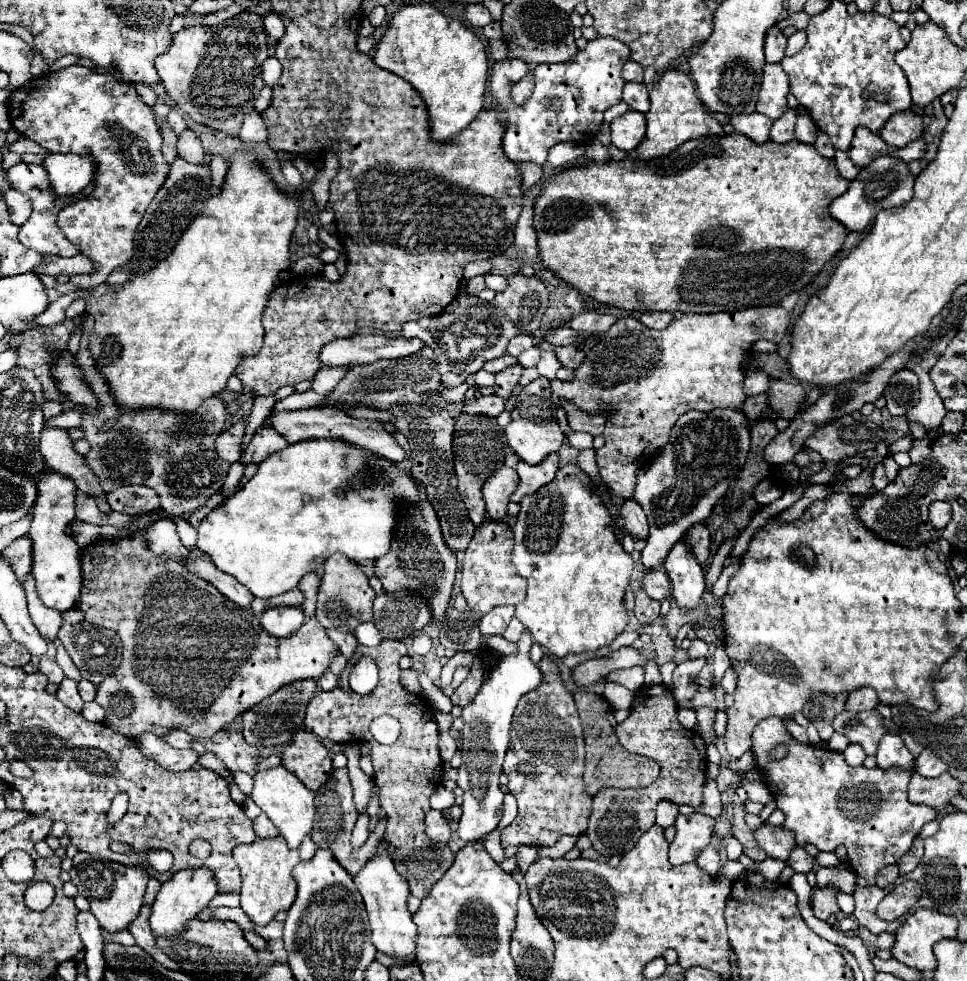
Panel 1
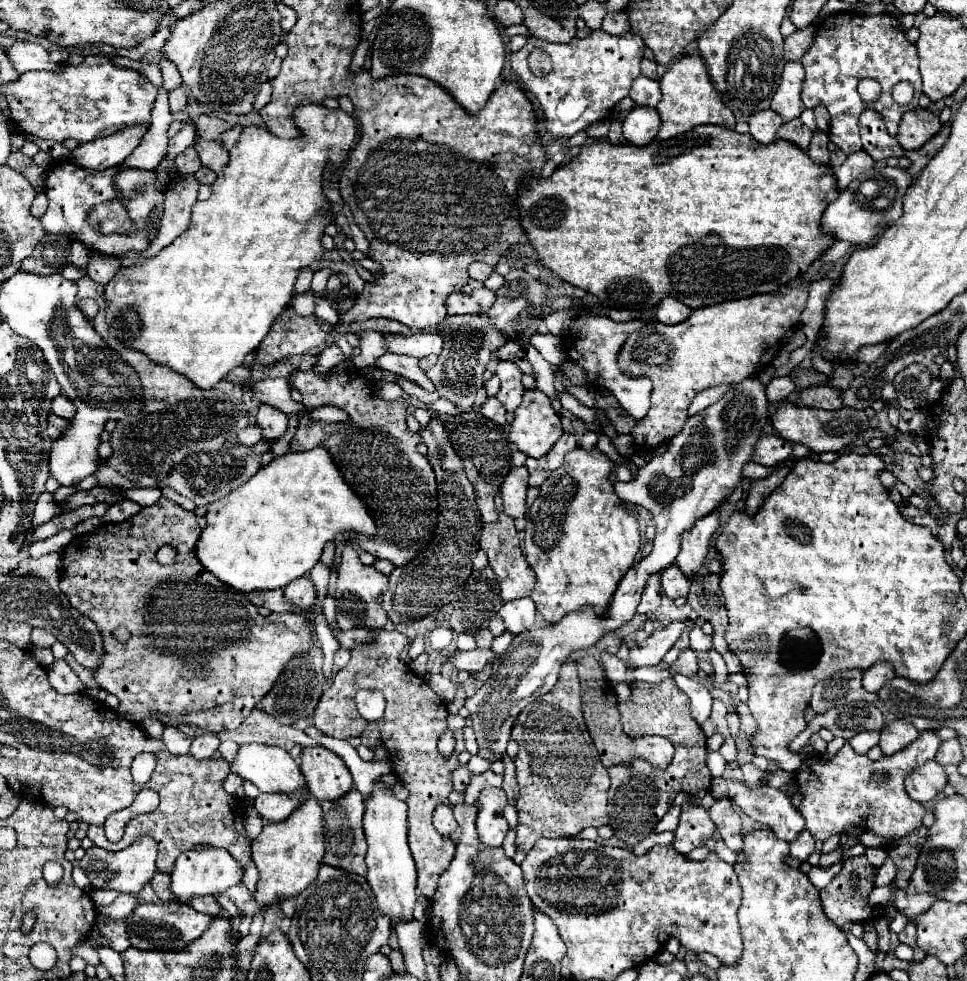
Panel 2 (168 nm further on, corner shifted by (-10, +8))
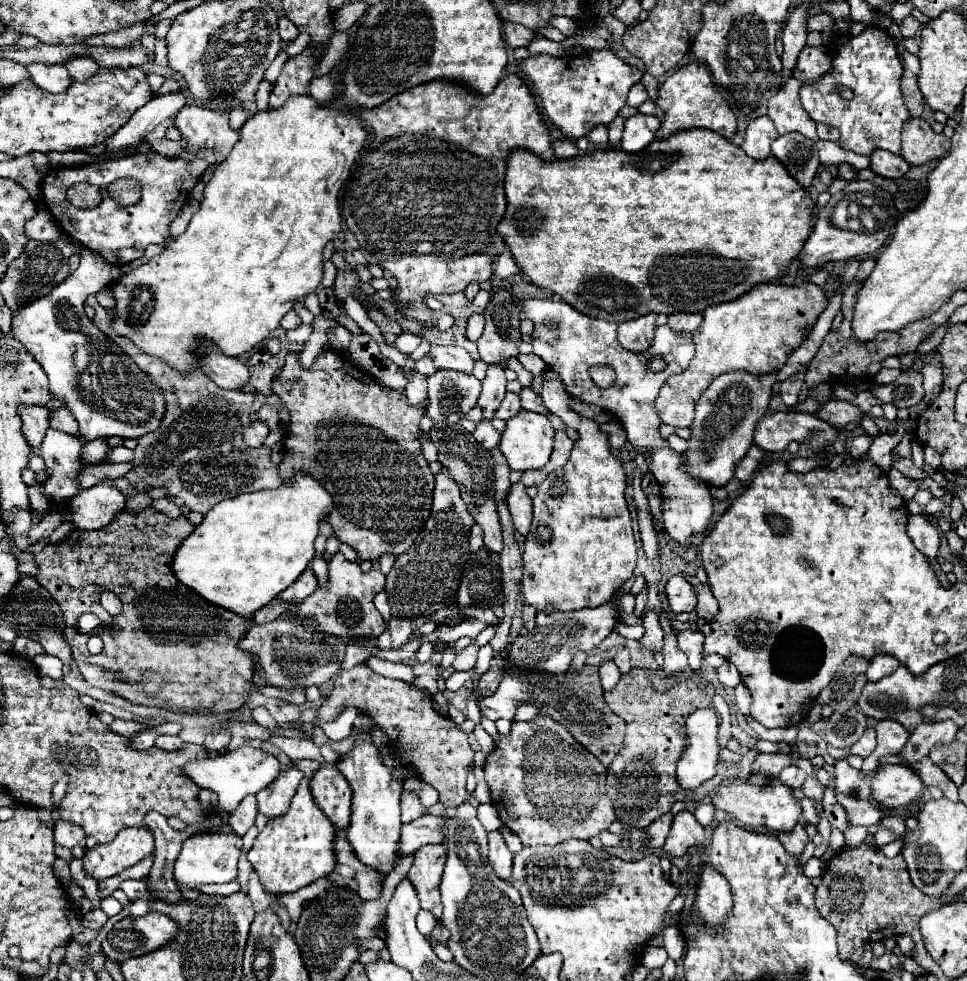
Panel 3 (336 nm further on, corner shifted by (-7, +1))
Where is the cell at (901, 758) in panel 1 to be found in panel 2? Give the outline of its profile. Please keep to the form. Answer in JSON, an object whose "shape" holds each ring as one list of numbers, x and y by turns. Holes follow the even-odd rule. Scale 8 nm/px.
{"shape":[[893,720,887,722,885,728,881,728,879,748,883,750,883,754,893,754,911,744,917,736,919,732,915,730,913,724,909,724,909,720]]}

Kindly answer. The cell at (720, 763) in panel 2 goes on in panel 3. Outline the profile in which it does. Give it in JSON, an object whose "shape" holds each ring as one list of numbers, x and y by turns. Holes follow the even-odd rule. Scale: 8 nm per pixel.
{"shape":[[712,707,696,709,686,719,688,747,678,763,678,783,686,789,696,789,706,779,716,775,718,763,718,717]]}

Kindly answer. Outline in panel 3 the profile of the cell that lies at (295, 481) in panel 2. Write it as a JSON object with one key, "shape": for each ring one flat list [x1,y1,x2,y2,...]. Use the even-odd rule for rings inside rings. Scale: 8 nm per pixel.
{"shape":[[298,471,290,481,282,483,276,489,262,489,238,495,234,499,222,501,214,505,204,521,192,531,192,535,178,547,174,557,174,573,176,577,206,601,214,605,222,605,242,617,250,617,254,611,270,603,280,591,290,587,302,571,314,559,314,539,318,537,320,523,334,509,330,493,306,471]]}

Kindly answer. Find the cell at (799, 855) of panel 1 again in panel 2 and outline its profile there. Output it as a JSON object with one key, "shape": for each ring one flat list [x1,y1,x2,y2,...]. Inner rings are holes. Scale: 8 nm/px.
{"shape":[[803,830,793,842,791,842,791,856,805,862,809,854,813,854,817,848,815,848,815,840,813,836,809,834,809,830]]}

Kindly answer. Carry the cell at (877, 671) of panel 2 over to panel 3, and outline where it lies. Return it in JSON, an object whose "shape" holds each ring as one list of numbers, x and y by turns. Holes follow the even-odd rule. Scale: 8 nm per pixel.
{"shape":[[880,655,880,657,874,657,866,669,866,679,870,683,876,683,880,681,882,677,888,677,890,673,894,673,898,669,898,659,890,657,890,655]]}

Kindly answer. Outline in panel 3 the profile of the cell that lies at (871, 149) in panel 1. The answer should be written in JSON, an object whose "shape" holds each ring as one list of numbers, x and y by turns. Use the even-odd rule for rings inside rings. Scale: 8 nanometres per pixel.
{"shape":[[876,149,870,155,870,169,882,177,898,179,908,171,908,167,910,165,900,155,894,155,894,153,884,151,884,149]]}

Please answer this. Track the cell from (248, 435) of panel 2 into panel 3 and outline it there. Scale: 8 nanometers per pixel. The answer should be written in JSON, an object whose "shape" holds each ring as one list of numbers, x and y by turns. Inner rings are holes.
{"shape":[[252,421,246,429,244,429,244,441,248,447,262,447,264,439,268,437,268,427,264,423]]}

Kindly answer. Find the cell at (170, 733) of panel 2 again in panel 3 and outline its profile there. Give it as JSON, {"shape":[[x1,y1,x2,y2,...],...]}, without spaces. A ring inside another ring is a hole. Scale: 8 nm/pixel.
{"shape":[[160,735,156,739,156,747,164,749,164,751,178,751,182,747,182,739,180,737,172,737,172,735]]}

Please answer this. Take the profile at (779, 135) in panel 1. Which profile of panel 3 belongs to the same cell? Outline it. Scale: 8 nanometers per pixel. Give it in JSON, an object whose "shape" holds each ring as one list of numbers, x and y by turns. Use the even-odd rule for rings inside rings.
{"shape":[[796,131,786,133,772,143,772,155,784,163,788,173,802,187,808,189,812,185,812,177,820,165,818,147,814,141]]}

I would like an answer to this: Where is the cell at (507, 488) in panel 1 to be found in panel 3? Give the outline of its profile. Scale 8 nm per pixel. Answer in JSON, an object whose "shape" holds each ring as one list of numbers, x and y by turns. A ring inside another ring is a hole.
{"shape":[[514,483,510,487,506,503,512,515,514,529,520,535,526,535,530,529,530,521,532,521,532,499,526,495,526,487,522,483]]}

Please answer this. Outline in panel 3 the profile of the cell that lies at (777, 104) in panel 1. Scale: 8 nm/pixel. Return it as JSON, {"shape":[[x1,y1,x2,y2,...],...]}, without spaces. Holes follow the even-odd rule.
{"shape":[[788,77,782,89,770,99,768,117,774,121,780,135,798,131,812,141,818,141,816,123,806,115,804,107,800,105,798,91,800,91,800,81,794,77]]}

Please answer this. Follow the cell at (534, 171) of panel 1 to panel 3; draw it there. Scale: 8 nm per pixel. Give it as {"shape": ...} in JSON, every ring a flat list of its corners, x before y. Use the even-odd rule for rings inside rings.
{"shape":[[556,140,553,142,554,155,558,159,568,159,578,153,576,145,571,140]]}

